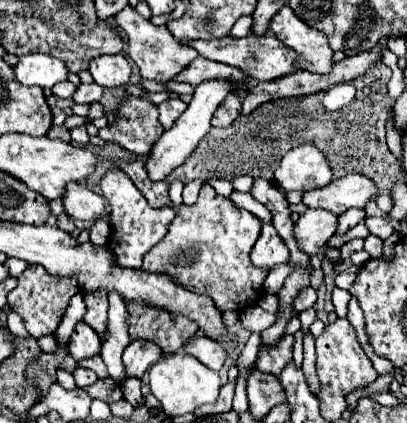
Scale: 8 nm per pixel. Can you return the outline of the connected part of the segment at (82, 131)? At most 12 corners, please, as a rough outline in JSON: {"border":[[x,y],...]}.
{"border":[[86,124],[70,131],[74,143],[86,147],[90,143]]}

